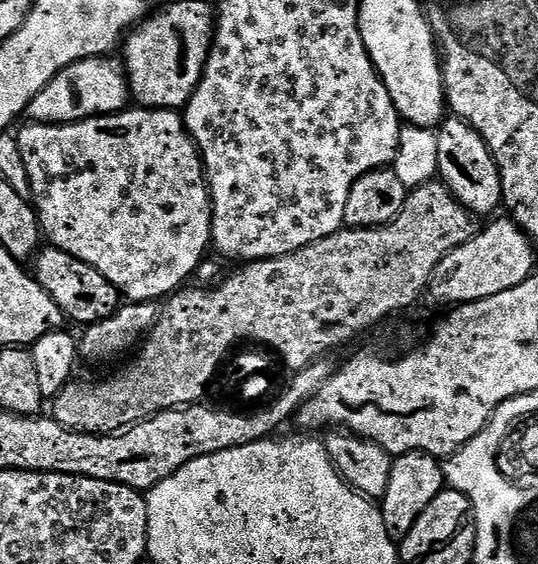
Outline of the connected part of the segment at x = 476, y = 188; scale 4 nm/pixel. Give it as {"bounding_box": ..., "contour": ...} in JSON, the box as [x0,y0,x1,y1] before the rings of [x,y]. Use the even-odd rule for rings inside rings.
{"bounding_box":[436,117,504,217],"contour":[[[448,117],[443,120],[439,124],[438,130],[436,131],[436,140],[438,141],[438,175],[439,178],[442,180],[445,187],[447,187],[448,192],[452,194],[459,201],[462,206],[465,207],[468,211],[471,211],[473,216],[480,217],[480,215],[488,215],[491,216],[493,213],[491,211],[501,210],[502,207],[502,200],[504,198],[504,194],[502,193],[502,181],[500,180],[500,170],[498,169],[498,165],[494,161],[494,157],[490,153],[490,149],[486,145],[486,141],[482,141],[482,137],[478,132],[473,129],[469,123],[464,122],[462,119],[457,119],[455,117]]]}

